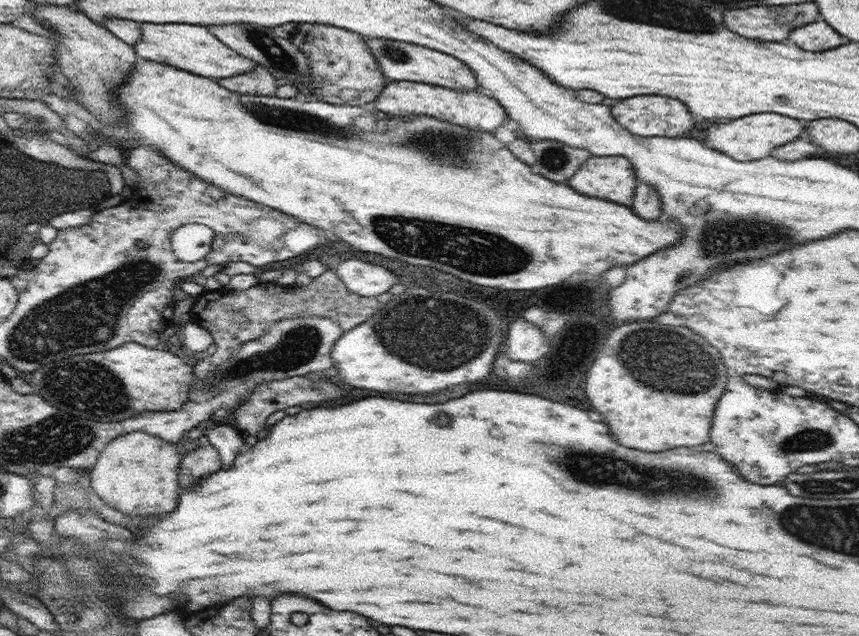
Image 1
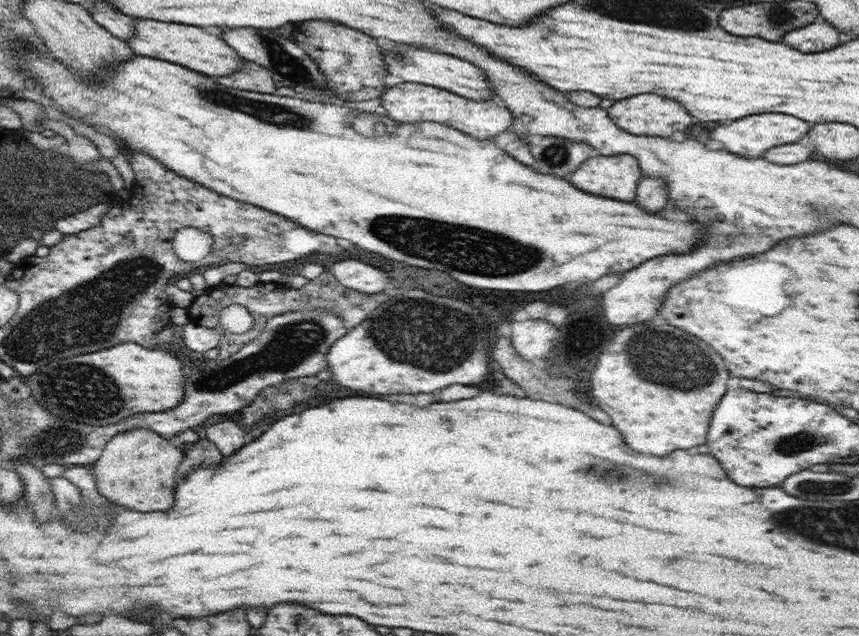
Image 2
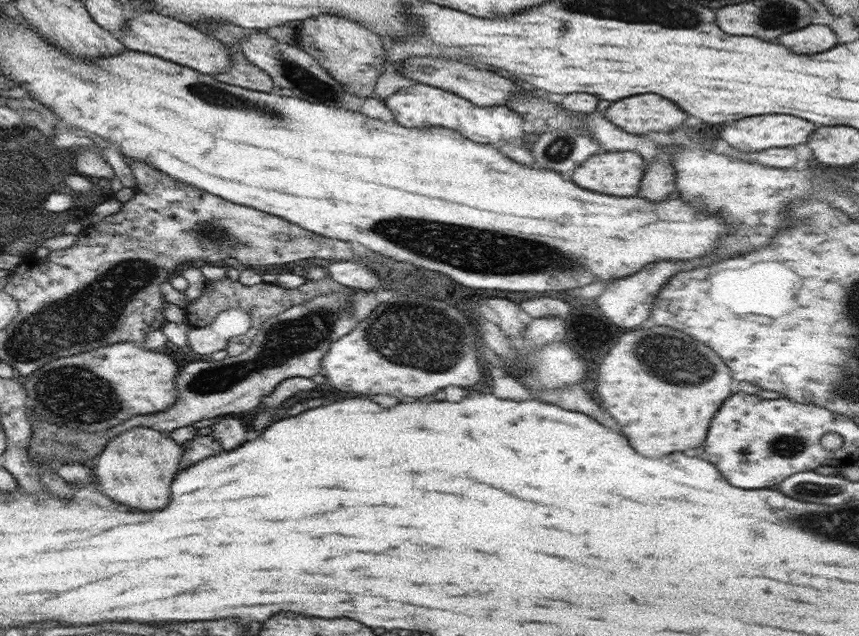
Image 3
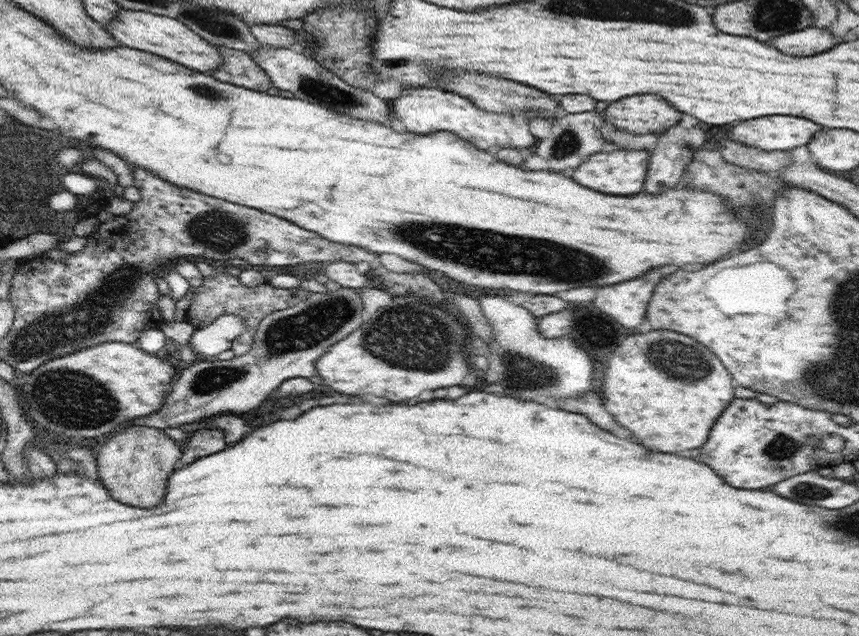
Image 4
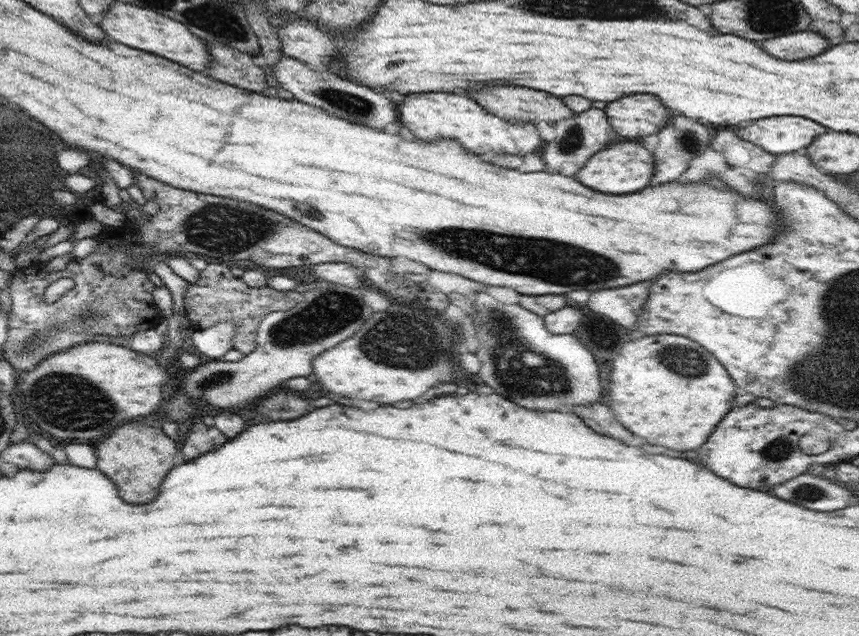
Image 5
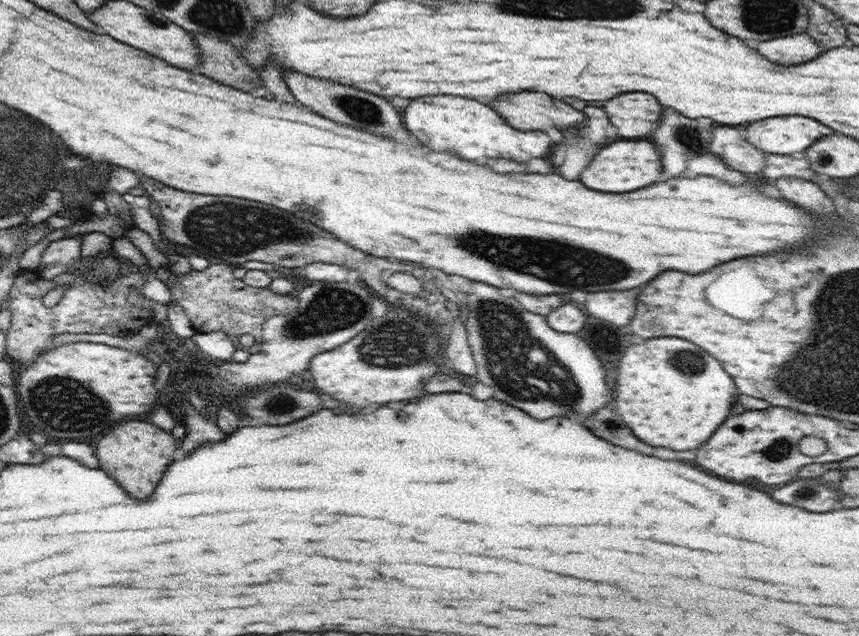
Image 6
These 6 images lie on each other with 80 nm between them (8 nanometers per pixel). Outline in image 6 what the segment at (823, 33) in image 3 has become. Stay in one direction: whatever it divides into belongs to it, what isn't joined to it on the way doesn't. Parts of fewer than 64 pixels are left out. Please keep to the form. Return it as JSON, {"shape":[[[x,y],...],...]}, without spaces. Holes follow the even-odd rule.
{"shape":[[[802,32],[788,38],[774,38],[760,42],[756,48],[766,60],[774,64],[802,64],[808,60],[814,60],[820,54],[820,46],[806,33]]]}

